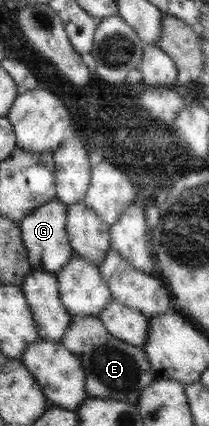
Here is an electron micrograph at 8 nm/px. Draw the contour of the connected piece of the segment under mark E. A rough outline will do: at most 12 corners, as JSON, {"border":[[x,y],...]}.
{"border":[[72,315],[60,342],[88,397],[136,405],[156,379],[145,351]]}

